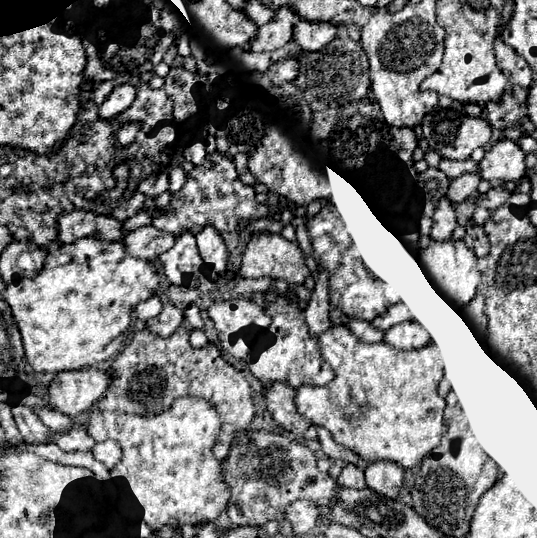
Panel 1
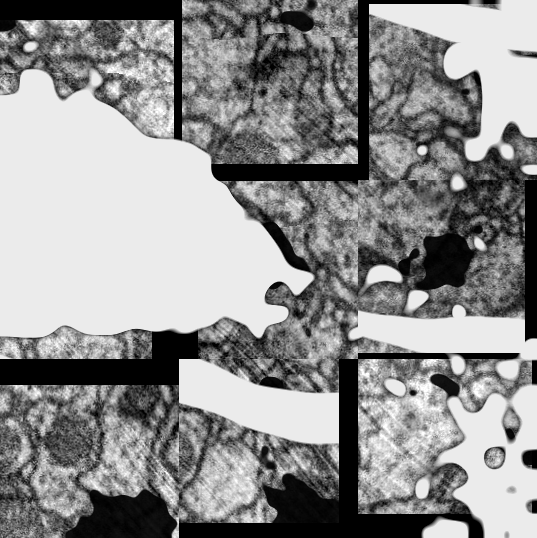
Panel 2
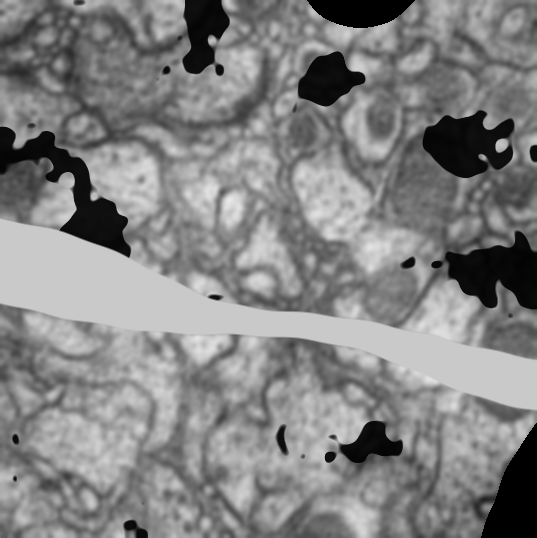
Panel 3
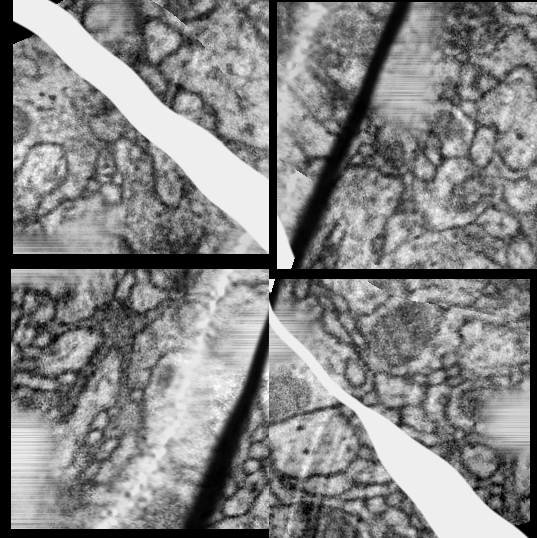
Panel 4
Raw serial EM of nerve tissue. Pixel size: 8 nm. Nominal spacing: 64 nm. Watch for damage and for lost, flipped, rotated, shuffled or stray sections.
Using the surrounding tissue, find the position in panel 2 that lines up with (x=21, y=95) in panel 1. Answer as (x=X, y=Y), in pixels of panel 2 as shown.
(x=396, y=211)

